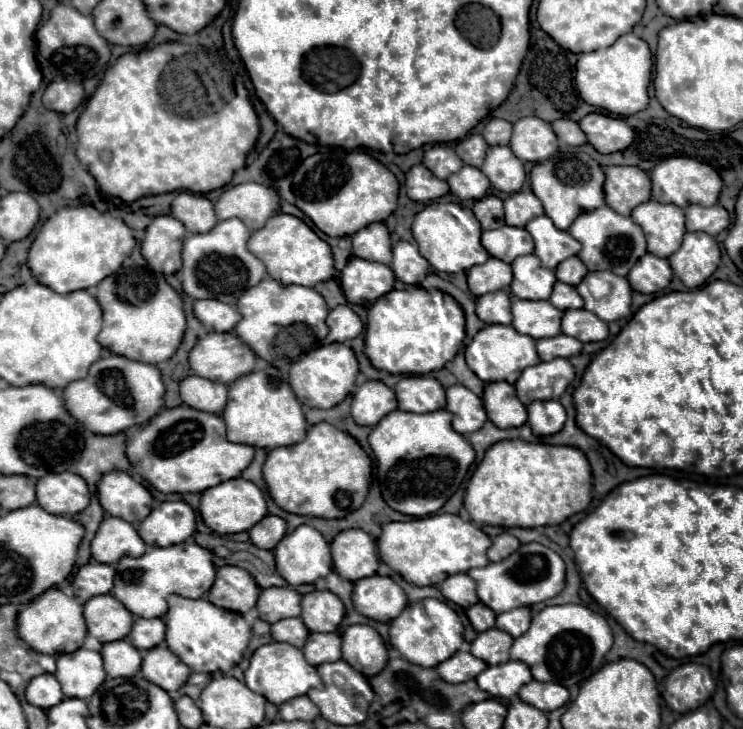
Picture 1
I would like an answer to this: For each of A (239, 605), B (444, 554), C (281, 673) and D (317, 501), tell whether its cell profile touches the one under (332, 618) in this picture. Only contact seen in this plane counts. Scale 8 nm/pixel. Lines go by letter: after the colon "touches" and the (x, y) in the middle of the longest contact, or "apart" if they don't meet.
A: apart
B: apart
C: apart
D: apart

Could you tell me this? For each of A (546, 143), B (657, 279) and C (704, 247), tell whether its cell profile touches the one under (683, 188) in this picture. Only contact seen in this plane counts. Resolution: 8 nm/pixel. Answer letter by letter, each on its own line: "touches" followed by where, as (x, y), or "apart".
A: apart
B: apart
C: apart

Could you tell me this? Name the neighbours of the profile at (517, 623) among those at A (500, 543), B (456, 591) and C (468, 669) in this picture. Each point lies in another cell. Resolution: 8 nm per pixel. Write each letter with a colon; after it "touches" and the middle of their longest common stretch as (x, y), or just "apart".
A: apart
B: apart
C: apart

